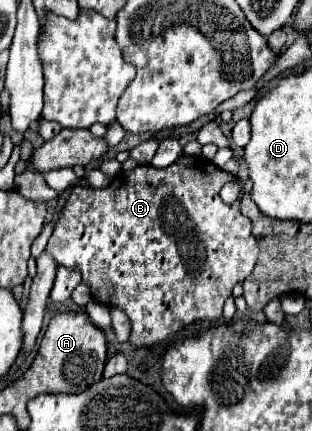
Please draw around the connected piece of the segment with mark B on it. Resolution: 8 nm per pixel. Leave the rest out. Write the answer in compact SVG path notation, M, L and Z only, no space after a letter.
M182 156L178 158L172 166L168 168L154 168L150 164L142 164L134 170L128 172L118 172L112 180L112 184L108 188L96 190L96 188L84 188L80 184L74 184L70 188L66 206L62 210L62 216L58 218L54 232L50 236L50 242L46 246L46 250L56 258L56 262L60 266L66 266L70 270L80 270L82 272L82 282L86 282L94 294L94 298L106 306L116 306L122 308L130 322L132 322L132 334L130 334L130 344L134 346L154 346L170 336L174 336L178 330L182 330L184 326L190 326L194 322L218 322L218 318L222 318L222 308L226 298L232 294L234 284L244 282L244 278L254 270L256 258L258 258L258 244L256 238L252 236L252 222L240 214L240 204L224 204L220 198L220 190L226 182L236 180L232 174L220 170L218 166L214 166L210 160L202 158L202 156Z

